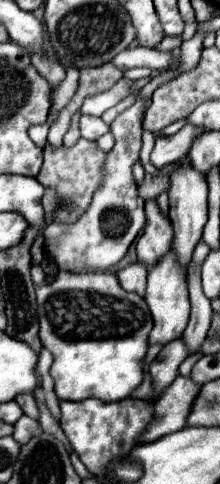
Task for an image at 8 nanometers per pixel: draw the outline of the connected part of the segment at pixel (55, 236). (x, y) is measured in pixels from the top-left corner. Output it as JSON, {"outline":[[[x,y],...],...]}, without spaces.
{"outline":[[[164,74],[154,76],[152,82],[142,88],[142,94],[136,100],[136,104],[130,106],[126,112],[122,112],[110,126],[116,138],[116,146],[108,152],[108,158],[104,162],[106,166],[104,186],[92,198],[92,204],[88,206],[88,210],[74,224],[52,222],[44,228],[44,252],[58,264],[60,270],[90,270],[90,268],[108,270],[126,256],[130,244],[144,228],[146,224],[144,200],[140,200],[136,192],[136,182],[132,178],[132,164],[138,160],[140,146],[142,146],[140,116],[144,114],[146,98],[164,82],[166,82]]]}

